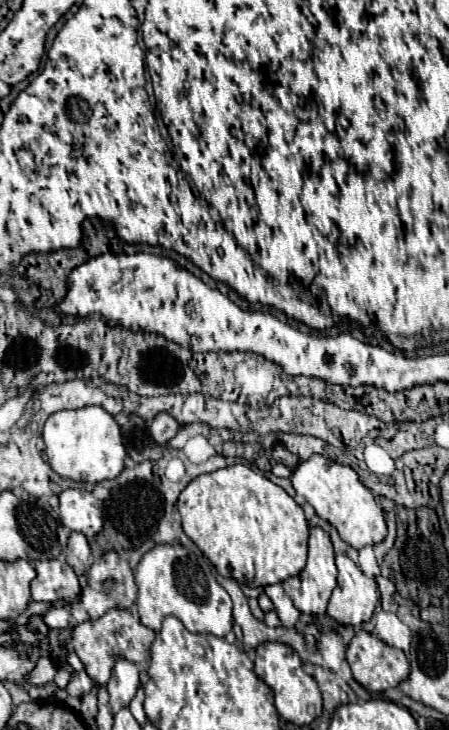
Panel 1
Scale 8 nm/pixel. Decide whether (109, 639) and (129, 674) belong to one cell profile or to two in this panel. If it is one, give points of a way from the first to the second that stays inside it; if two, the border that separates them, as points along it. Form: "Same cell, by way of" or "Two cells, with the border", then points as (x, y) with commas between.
Two cells, with the border (106, 687), (109, 678), (112, 676), (112, 669), (118, 657), (126, 658), (127, 660), (130, 660), (131, 662), (134, 662), (136, 665), (141, 667)

